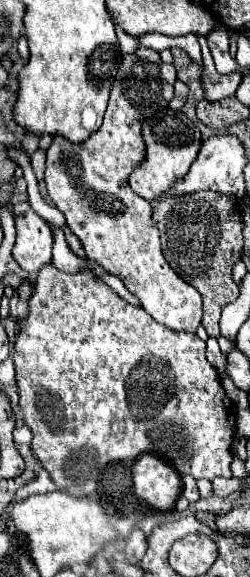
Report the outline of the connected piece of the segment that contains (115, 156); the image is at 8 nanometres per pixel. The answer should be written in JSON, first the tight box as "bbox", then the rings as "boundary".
{"bbox":[44,47,202,333],"boundary":[[[140,47],[140,49],[136,49],[136,53],[124,55],[120,69],[118,69],[118,75],[116,75],[112,89],[110,89],[108,109],[106,109],[106,115],[104,115],[100,129],[82,143],[66,143],[66,139],[62,139],[62,135],[56,135],[52,139],[52,145],[46,151],[48,159],[46,159],[44,181],[46,181],[48,195],[52,197],[54,205],[64,213],[70,231],[84,245],[86,257],[98,261],[104,267],[104,271],[122,279],[122,283],[128,287],[128,291],[140,299],[142,307],[158,323],[162,323],[168,329],[174,329],[174,331],[196,333],[196,329],[202,321],[202,297],[196,291],[196,287],[182,281],[174,273],[174,269],[168,265],[168,261],[164,259],[162,249],[160,249],[158,227],[154,227],[154,219],[152,219],[152,207],[142,197],[134,195],[134,191],[130,191],[130,183],[128,183],[130,171],[134,171],[134,167],[138,167],[138,163],[142,163],[142,159],[146,159],[146,143],[142,139],[142,119],[146,119],[152,111],[160,111],[160,109],[168,107],[168,103],[174,97],[174,81],[176,81],[174,65],[162,63],[158,51]]]}

